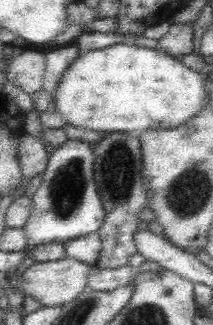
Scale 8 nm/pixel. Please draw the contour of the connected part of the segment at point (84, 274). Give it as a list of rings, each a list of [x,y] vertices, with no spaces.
[[[66,255],[58,261],[33,261],[22,273],[24,295],[34,297],[43,306],[63,306],[86,289],[91,267]]]

